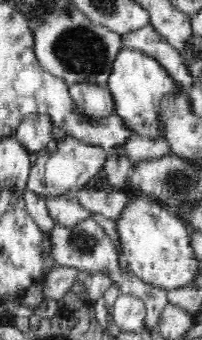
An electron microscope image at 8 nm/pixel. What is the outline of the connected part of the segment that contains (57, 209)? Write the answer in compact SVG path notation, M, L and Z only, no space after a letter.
M46 196L47 209L54 224L73 227L92 218L93 212L77 205L77 201L73 196Z

